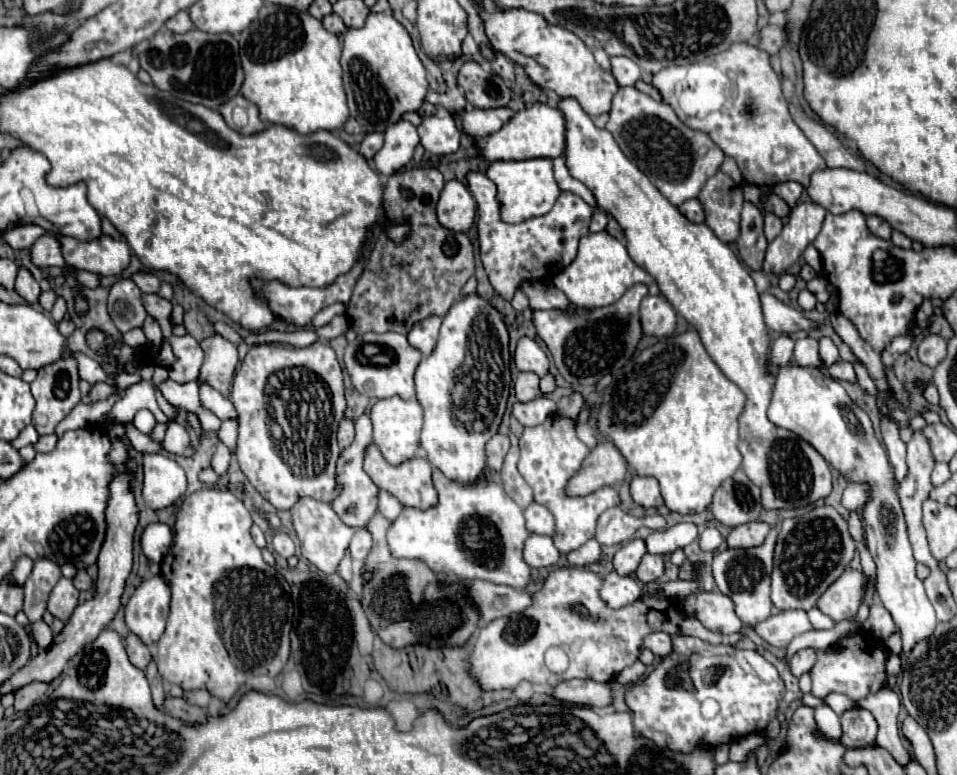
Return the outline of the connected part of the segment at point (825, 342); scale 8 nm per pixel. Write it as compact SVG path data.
M820 337L818 343L820 343L820 357L822 357L824 367L834 365L834 363L840 359L840 355L838 355L838 349L836 349L836 345L832 343L832 339L830 339L830 337Z

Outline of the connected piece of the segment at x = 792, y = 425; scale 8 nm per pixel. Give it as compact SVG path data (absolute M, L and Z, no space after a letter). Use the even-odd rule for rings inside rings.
M786 365L776 369L768 419L776 427L788 429L808 441L834 469L842 471L848 481L866 481L872 485L872 501L864 507L864 531L868 531L866 547L878 567L876 593L900 631L902 653L908 655L916 643L934 633L938 621L924 585L916 577L916 561L906 535L892 465L874 435L868 415L848 397L840 381L832 379L824 369Z

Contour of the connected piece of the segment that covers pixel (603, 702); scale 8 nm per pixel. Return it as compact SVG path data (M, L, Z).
M570 679L560 681L552 693L554 699L574 703L574 705L588 705L588 707L608 707L610 705L610 687L606 683L596 683L592 679Z

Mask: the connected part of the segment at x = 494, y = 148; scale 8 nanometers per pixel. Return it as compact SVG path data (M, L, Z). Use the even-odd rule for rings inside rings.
M536 103L532 107L526 107L514 117L510 117L500 131L490 133L486 137L474 139L478 153L488 161L512 161L512 159L532 159L532 157L550 157L556 159L564 151L564 117L558 109Z

